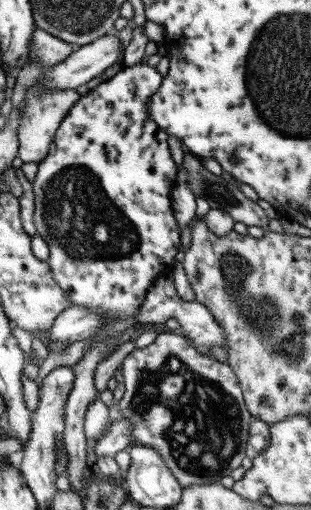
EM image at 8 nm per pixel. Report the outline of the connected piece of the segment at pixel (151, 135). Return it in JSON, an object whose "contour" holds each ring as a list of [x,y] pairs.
{"contour":[[[147,64],[122,67],[111,79],[82,95],[62,121],[48,156],[39,164],[33,182],[33,222],[36,234],[46,242],[50,250],[48,262],[56,280],[74,305],[96,309],[105,316],[105,326],[95,335],[104,334],[108,338],[101,343],[86,346],[84,355],[72,367],[77,372],[77,377],[65,410],[65,434],[62,440],[69,456],[67,473],[74,492],[84,489],[88,468],[85,420],[88,406],[100,396],[94,384],[94,374],[98,364],[120,345],[110,336],[138,323],[135,316],[143,305],[147,292],[156,280],[173,270],[176,254],[180,252],[182,229],[172,208],[172,191],[180,178],[180,170],[172,158],[167,131],[149,113],[149,102],[163,86],[164,78],[156,67]]]}

